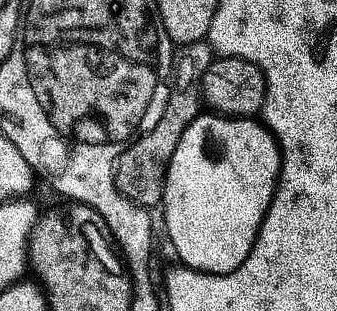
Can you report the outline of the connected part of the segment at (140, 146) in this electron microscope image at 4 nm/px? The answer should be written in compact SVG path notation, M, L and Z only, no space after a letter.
M204 41L182 45L174 51L173 70L175 66L175 76L173 80L178 90L174 94L172 102L166 104L159 122L153 130L146 134L145 138L140 142L134 141L126 147L115 167L117 190L137 206L153 210L155 206L162 205L166 178L173 154L177 151L177 146L179 146L187 128L197 117L200 117L201 94L199 89L207 70L214 61L215 52Z

